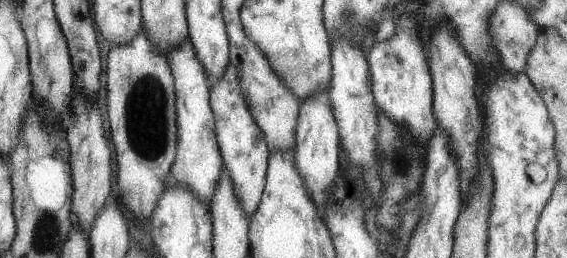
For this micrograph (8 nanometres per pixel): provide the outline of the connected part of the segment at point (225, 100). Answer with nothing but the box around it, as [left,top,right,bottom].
[209,63,269,217]

